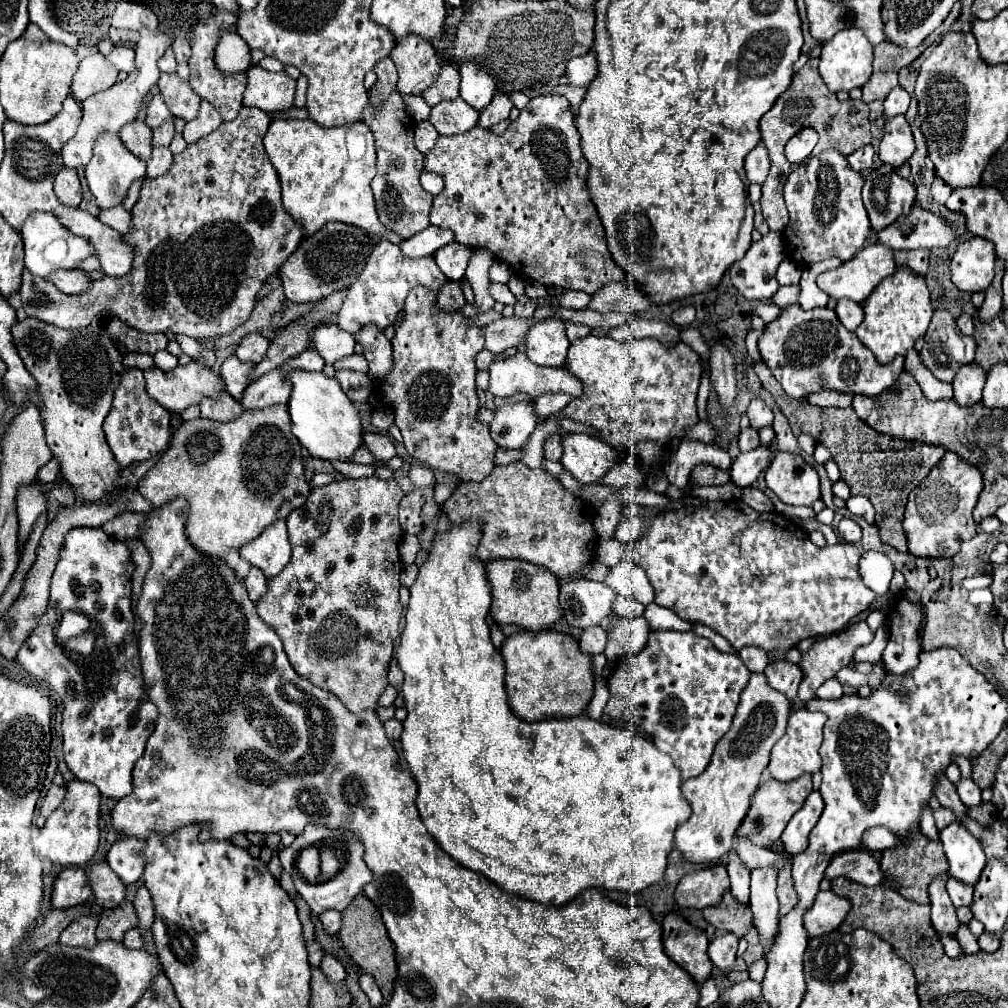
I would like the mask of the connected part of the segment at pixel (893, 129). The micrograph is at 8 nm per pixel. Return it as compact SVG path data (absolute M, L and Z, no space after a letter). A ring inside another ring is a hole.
M904 115L886 119L884 137L882 137L880 147L878 147L880 161L886 163L886 165L892 165L894 169L898 169L904 163L908 163L914 149L916 149L914 135L912 135L910 125L906 123Z

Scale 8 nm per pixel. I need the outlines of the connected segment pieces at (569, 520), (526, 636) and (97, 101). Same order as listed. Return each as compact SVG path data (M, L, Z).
M522 461L496 467L492 475L488 475L480 483L460 483L450 499L442 505L442 511L448 515L452 525L462 525L464 521L478 517L482 539L476 549L476 557L480 561L490 559L524 559L534 565L542 565L548 571L552 571L558 579L564 579L568 575L578 573L584 565L588 565L594 559L598 535L594 531L594 517L596 509L588 505L586 501L574 497L568 493L560 481L550 475L544 469L530 469Z
M554 629L520 631L506 637L500 647L506 661L506 693L512 711L524 721L574 717L584 713L594 695L592 657L584 655L578 641Z
M148 29L140 31L140 41L136 45L136 69L124 81L112 85L106 91L100 91L98 95L86 99L82 103L82 123L78 125L76 135L62 149L62 161L66 167L84 169L92 157L92 147L100 133L104 133L104 131L118 133L122 125L132 123L136 119L138 111L144 107L144 97L158 83L160 69L158 69L156 61L160 55L164 55L164 49L170 43L172 43L172 39L166 33L148 33Z

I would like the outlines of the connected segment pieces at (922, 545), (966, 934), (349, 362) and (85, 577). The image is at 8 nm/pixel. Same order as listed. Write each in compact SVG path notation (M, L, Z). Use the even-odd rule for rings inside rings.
M946 453L930 475L910 491L902 529L908 539L908 551L916 557L952 557L960 545L976 535L972 509L982 491L982 477L974 465L966 465L954 453Z
M960 921L960 927L958 927L958 931L956 931L956 941L958 941L960 947L964 949L964 953L978 953L978 951L980 951L976 937L970 933L968 925L962 923L962 921Z
M352 354L349 357L343 358L341 360L338 360L334 363L333 367L336 371L342 370L342 369L349 369L353 371L368 372L368 362L364 358L364 356L359 354Z
M74 527L74 529L70 529L70 531L66 533L66 537L64 537L64 545L62 545L62 549L60 549L60 559L58 559L56 571L54 571L54 575L52 575L52 583L50 583L50 601L48 601L46 615L40 617L38 625L36 625L34 631L28 635L28 639L24 641L24 645L20 647L18 655L16 655L16 663L18 663L20 667L24 667L30 675L44 679L44 681L48 683L52 695L54 695L54 697L60 701L60 705L62 705L62 737L64 737L64 747L62 747L62 751L64 751L64 759L66 759L70 771L76 775L76 779L94 783L94 785L100 789L100 793L102 793L104 797L112 797L112 799L122 799L122 797L126 797L126 795L132 793L132 769L134 769L134 763L144 755L146 741L148 741L148 737L152 735L154 723L156 723L156 719L158 719L158 707L156 707L156 705L146 697L146 693L144 693L144 691L146 691L146 685L144 685L142 665L140 665L140 657L138 657L138 643L136 643L136 637L134 637L134 615L132 615L132 609L130 609L130 601L132 601L132 599L130 599L130 597L132 597L132 573L134 573L134 569L136 569L136 565L134 565L134 561L132 561L130 549L128 549L128 545L126 545L124 541L118 541L118 539L106 535L100 527ZM64 611L80 611L80 613L84 613L90 621L96 623L96 627L98 627L98 645L94 645L94 651L92 651L88 657L78 657L76 653L74 653L74 657L64 657L64 651L62 651L60 647L58 647L60 653L56 653L56 649L54 649L54 629L58 627L58 621L60 621L60 617L62 617Z

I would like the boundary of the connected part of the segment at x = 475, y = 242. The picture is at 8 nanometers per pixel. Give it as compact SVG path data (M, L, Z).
M532 97L502 135L480 127L460 135L440 135L436 147L426 153L424 167L444 179L442 193L434 197L430 223L450 229L458 243L472 249L490 249L494 257L506 261L520 279L576 289L588 295L612 281L626 279L626 273L610 257L600 217L586 191L588 163L580 151L580 135L574 127L574 115L566 97Z

